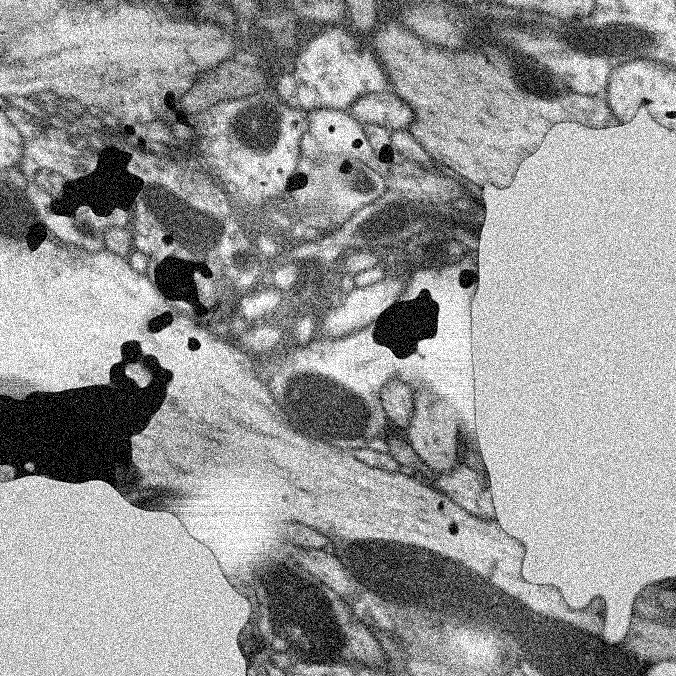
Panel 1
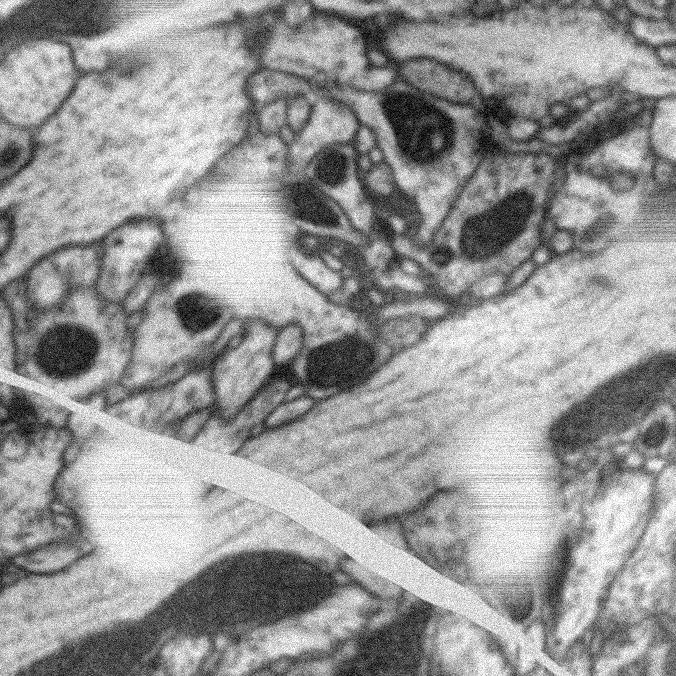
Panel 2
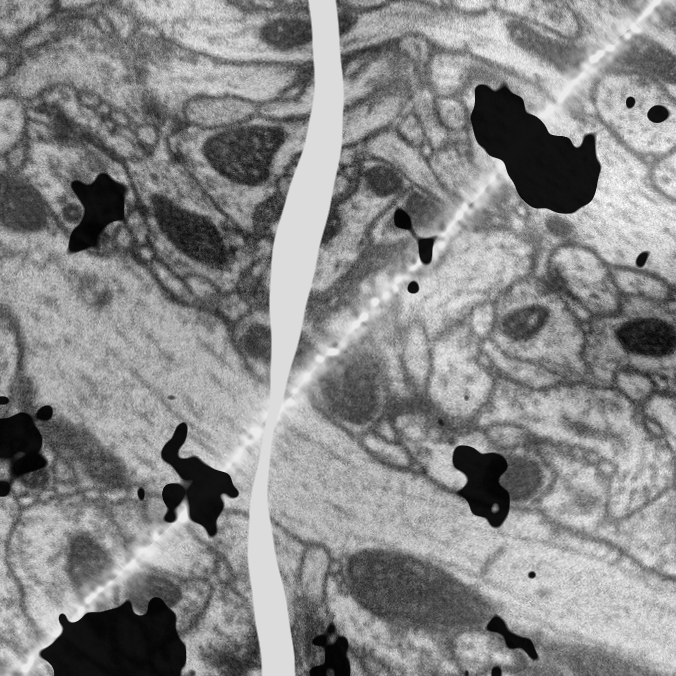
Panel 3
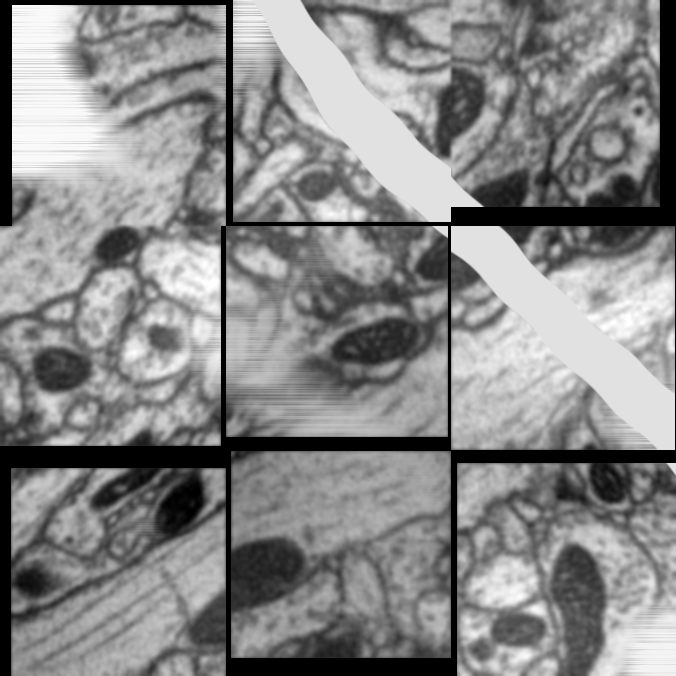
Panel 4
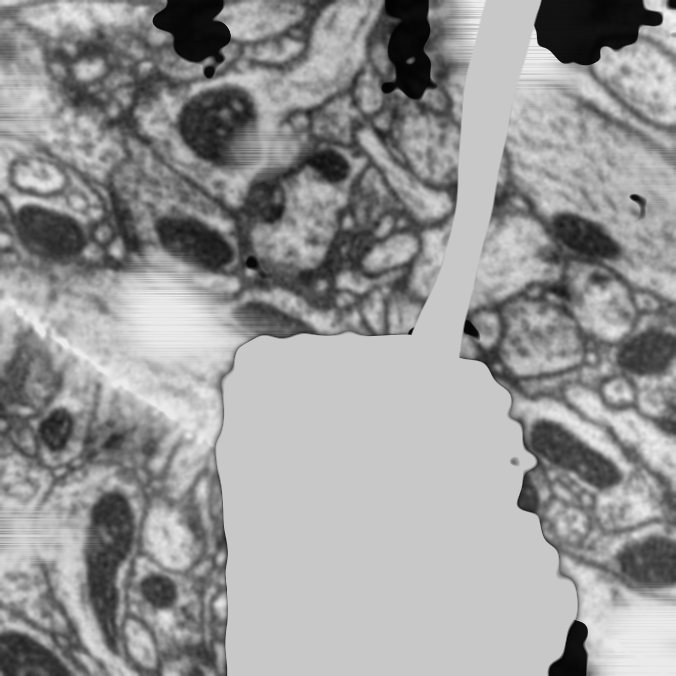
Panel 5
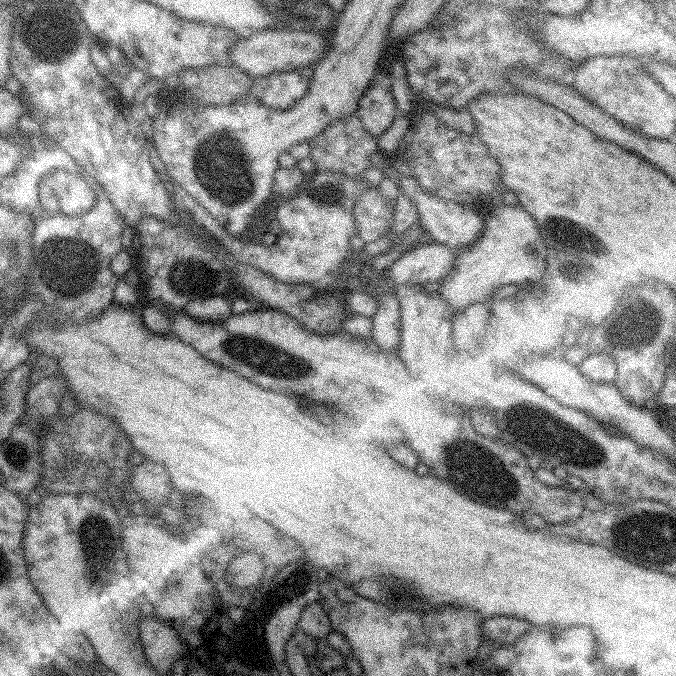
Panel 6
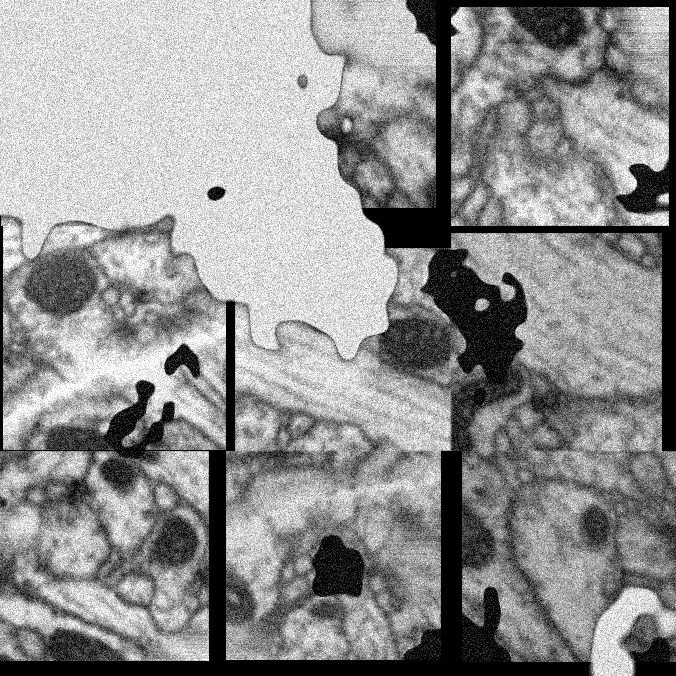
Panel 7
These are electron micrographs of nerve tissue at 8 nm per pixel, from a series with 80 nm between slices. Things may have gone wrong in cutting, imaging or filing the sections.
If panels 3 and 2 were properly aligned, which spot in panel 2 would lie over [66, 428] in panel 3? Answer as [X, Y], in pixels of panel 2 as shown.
[630, 385]

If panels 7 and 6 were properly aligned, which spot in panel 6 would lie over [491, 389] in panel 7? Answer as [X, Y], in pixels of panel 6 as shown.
[286, 594]

